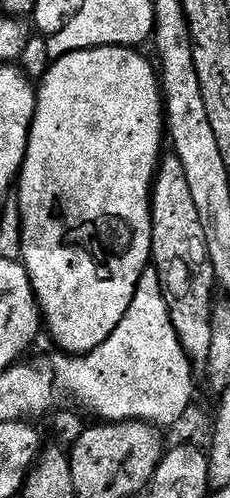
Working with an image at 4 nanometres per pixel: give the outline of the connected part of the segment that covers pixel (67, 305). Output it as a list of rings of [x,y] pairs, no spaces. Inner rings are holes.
[[[98,46],[69,52],[52,61],[37,86],[35,119],[27,141],[27,155],[23,161],[23,169],[20,170],[17,179],[17,197],[21,212],[21,261],[23,267],[27,269],[31,286],[35,289],[35,300],[39,303],[39,313],[45,323],[46,333],[47,330],[51,333],[51,338],[60,346],[58,347],[60,351],[68,350],[68,355],[71,356],[87,354],[109,338],[117,328],[117,324],[121,324],[125,312],[129,312],[129,304],[137,292],[137,284],[152,265],[151,187],[159,170],[161,155],[165,150],[165,111],[160,75],[152,59],[150,62],[145,55],[139,53],[143,52],[129,46]]]

